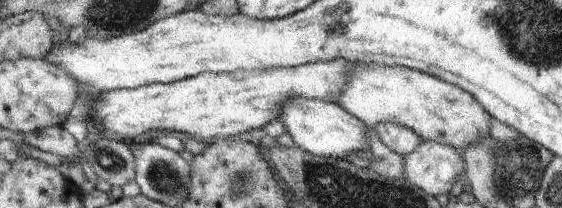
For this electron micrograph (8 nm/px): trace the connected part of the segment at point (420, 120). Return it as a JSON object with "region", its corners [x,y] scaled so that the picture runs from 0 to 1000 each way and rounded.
{"region":[[[676,303],[632,308],[632,356],[625,365],[625,404],[617,404],[610,433],[610,462],[603,462],[603,505],[664,620],[681,587],[715,596],[744,635],[753,673],[802,697],[820,731],[870,663],[870,567],[877,563],[842,452],[817,423],[817,409],[742,332]]]}

